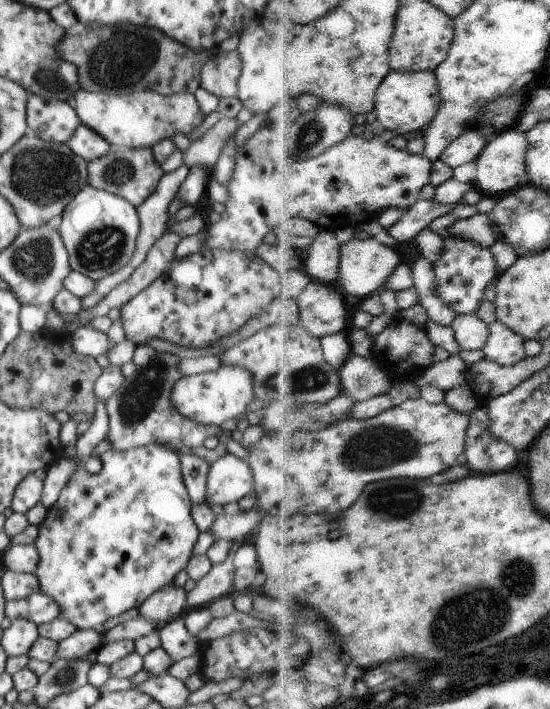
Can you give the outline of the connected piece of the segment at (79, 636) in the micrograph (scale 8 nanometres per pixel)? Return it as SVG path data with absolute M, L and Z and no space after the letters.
M76 629L72 636L68 636L65 640L58 643L57 658L64 660L86 659L86 657L96 651L101 644L101 636L103 632L97 630L79 630Z

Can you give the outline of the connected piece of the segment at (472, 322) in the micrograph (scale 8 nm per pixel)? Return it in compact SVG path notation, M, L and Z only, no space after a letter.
M478 313L458 315L452 327L456 332L457 342L464 349L484 350L489 343L491 326Z

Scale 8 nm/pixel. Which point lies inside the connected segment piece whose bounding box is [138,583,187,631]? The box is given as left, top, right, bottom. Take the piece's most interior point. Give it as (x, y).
(169, 602)

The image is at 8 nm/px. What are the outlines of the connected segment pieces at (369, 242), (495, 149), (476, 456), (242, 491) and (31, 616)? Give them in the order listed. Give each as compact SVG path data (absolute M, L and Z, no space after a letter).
M354 236L341 245L341 278L338 281L349 294L365 301L390 280L404 260L406 259L401 253L382 241Z
M510 129L499 136L492 136L488 148L476 163L478 169L476 187L486 196L503 198L532 184L532 176L528 174L528 152L530 152L528 133Z
M480 407L471 414L465 462L476 474L498 474L514 470L518 464L519 450L493 437L490 411Z
M224 454L216 462L212 463L207 476L206 497L208 503L226 504L238 503L240 498L244 498L253 490L253 472L250 472L249 464L245 460L240 460L234 454Z
M40 592L24 599L6 601L5 614L11 621L22 618L40 626L61 617L62 610L50 596Z

